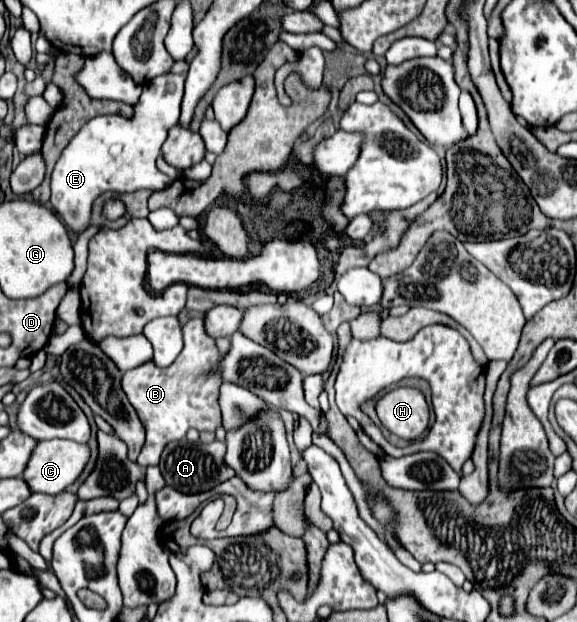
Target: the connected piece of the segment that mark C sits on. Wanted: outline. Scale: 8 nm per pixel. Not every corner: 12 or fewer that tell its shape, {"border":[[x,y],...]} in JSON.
{"border":[[40,442],[22,478],[60,494],[80,478],[90,446]]}

